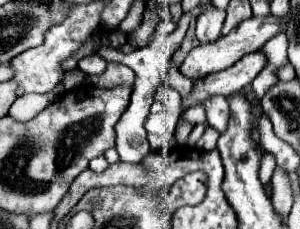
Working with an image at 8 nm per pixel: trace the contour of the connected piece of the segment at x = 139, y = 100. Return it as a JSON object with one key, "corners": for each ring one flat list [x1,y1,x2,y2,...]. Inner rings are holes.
{"corners":[[182,17,178,21,178,27,172,35,166,35,166,37,156,37,148,47,142,47,138,51,132,51,132,53,120,53,112,47,100,47,98,49,98,55,104,57,106,61,116,61,116,63,124,63,128,65,134,73,136,73,136,81,134,81,134,91,132,91,132,97,130,97,130,105,128,109,124,111,124,115,120,117,120,121,116,123,116,151,120,153,120,161,124,163,140,163,140,159,144,159,144,155,148,155,152,149,150,149,150,143,146,139,146,129,144,129,144,121,150,113,150,105,154,101,154,93,160,85,160,75,158,75,158,65,162,63,168,63,170,55,174,53,174,49,180,47,182,43,182,37,188,29,188,19]]}

